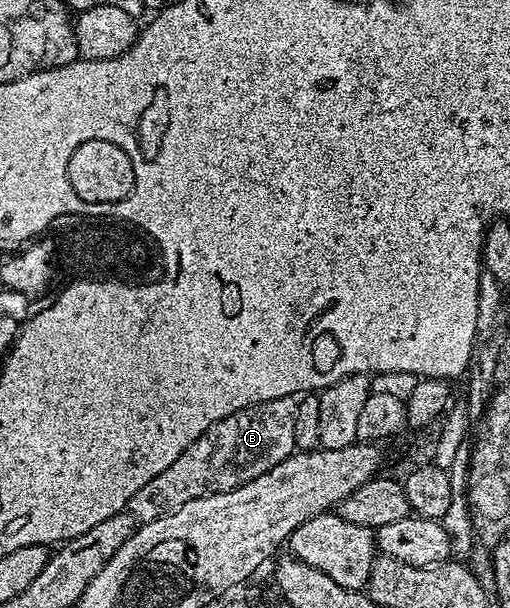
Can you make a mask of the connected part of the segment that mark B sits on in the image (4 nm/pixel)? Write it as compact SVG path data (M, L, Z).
M275 398L248 406L244 410L234 412L218 424L214 424L166 472L158 472L150 484L138 488L128 501L127 513L136 517L137 523L153 522L178 509L190 500L205 498L211 494L230 492L234 488L244 486L252 478L266 473L270 468L286 460L296 450L294 444L294 412L297 399Z

